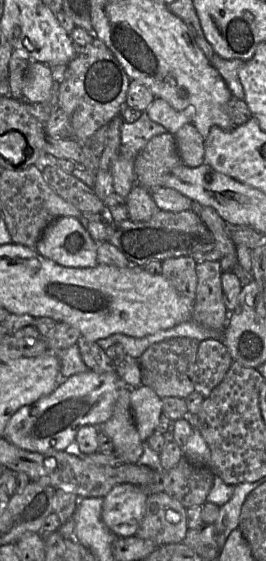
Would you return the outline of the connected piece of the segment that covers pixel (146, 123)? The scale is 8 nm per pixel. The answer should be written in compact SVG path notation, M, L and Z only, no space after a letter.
M146 111L135 122L124 122L120 131L120 155L127 160L134 160L154 136L167 132L163 126L153 122Z

